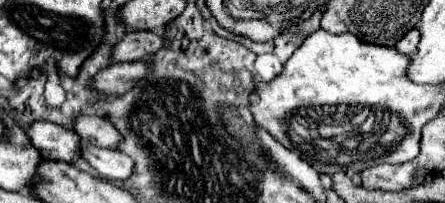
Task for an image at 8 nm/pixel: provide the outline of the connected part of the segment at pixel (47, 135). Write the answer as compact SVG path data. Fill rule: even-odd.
M34 121L26 131L30 143L40 151L42 159L52 161L68 161L72 163L76 157L76 145L80 145L80 137L72 133L72 129L64 129L50 121Z

